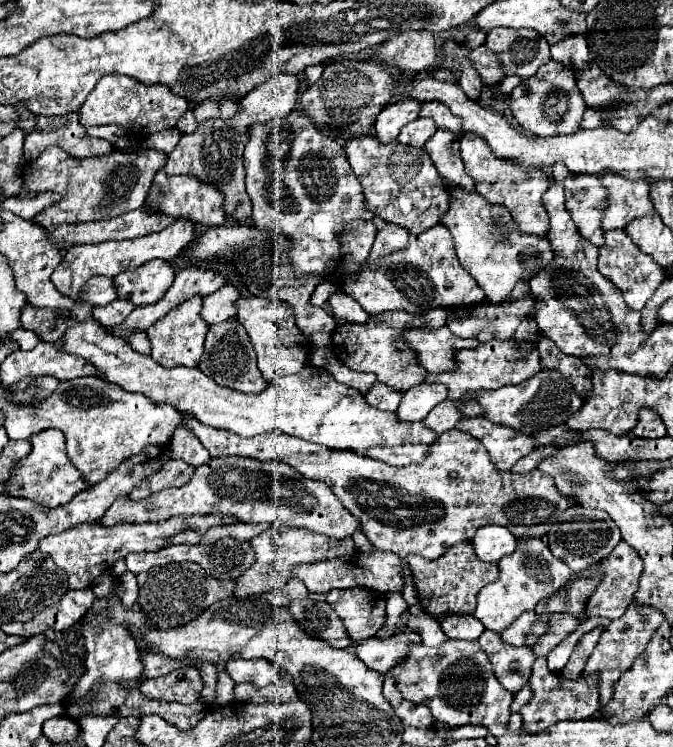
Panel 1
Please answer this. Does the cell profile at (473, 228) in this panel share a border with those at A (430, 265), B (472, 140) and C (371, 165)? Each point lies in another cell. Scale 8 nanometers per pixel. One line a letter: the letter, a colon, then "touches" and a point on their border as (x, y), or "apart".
A: touches (460, 261)
B: touches (509, 213)
C: touches (446, 209)

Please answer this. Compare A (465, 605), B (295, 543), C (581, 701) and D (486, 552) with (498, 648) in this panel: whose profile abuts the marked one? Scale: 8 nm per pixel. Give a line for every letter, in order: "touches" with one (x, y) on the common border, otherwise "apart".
A: apart
B: apart
C: touches (531, 669)
D: apart

